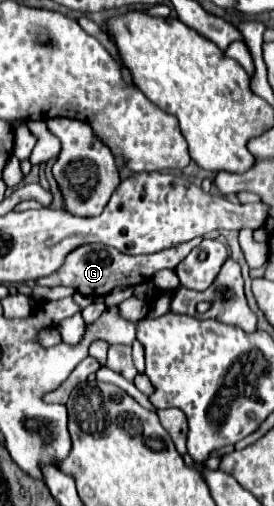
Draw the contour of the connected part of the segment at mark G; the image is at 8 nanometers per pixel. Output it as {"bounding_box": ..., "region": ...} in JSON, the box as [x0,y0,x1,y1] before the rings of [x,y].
{"bounding_box":[36,237,202,298],"region":[[[196,237],[184,244],[178,244],[174,248],[168,248],[166,252],[156,252],[154,256],[128,256],[128,254],[122,254],[104,244],[84,244],[82,248],[76,248],[74,252],[70,252],[70,256],[66,256],[66,260],[64,260],[62,268],[58,268],[58,272],[44,276],[42,280],[36,280],[36,284],[40,284],[40,286],[70,286],[78,294],[92,296],[92,298],[106,296],[114,288],[142,284],[144,280],[150,280],[158,270],[176,268],[186,258],[186,252],[190,252],[196,244],[200,244],[202,239],[202,237]]]}

